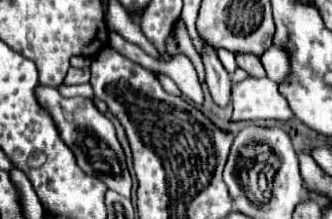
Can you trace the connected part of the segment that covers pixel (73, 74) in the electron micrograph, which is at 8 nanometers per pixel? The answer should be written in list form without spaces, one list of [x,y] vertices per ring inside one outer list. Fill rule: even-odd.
[[[70,68],[62,84],[84,84],[90,80],[90,68]]]

